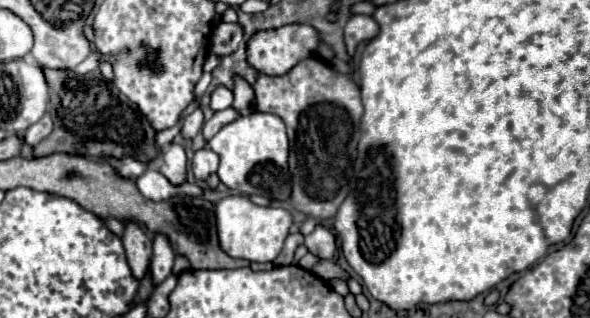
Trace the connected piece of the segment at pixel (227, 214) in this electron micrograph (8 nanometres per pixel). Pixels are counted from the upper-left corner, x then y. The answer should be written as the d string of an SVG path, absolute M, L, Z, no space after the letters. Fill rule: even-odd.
M226 196L216 204L216 226L220 246L232 258L244 258L250 262L272 262L288 236L292 216L284 208L256 206L248 196Z

